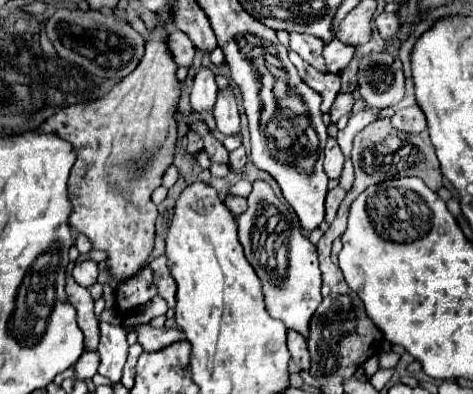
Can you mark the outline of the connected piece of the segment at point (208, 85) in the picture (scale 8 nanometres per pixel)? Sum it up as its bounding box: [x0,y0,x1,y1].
[190,67,218,113]

